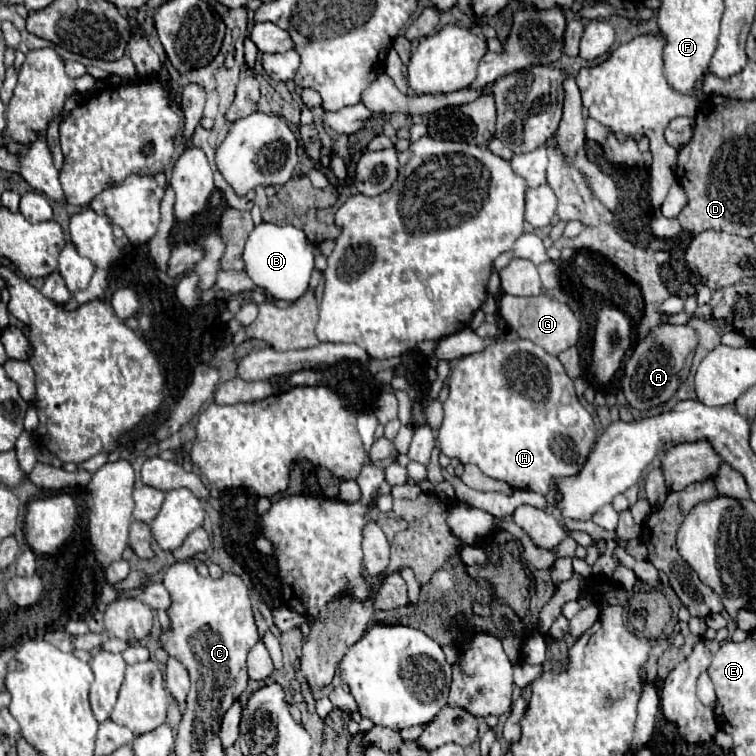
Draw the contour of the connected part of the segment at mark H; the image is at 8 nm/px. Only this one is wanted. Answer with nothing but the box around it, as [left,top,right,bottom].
[437,340,595,494]

